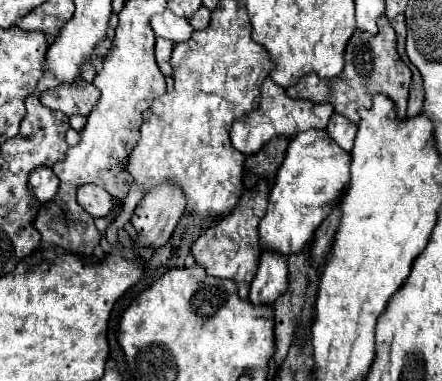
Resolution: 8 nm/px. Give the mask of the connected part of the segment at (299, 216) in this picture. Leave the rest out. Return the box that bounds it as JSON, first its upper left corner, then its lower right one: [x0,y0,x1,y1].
[259,130,349,256]

